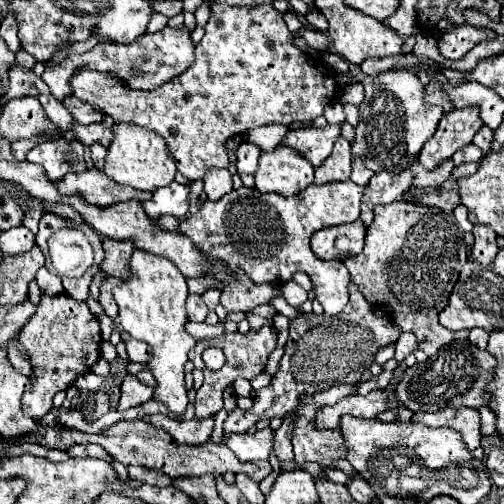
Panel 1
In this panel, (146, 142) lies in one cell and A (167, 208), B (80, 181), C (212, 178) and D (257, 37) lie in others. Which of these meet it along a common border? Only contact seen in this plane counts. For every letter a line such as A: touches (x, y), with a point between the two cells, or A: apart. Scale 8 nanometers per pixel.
A: touches (164, 186)
B: touches (124, 184)
C: apart
D: touches (157, 134)

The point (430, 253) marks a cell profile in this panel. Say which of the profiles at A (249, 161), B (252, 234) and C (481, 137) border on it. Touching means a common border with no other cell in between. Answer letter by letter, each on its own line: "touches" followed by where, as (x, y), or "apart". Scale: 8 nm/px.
A: apart
B: touches (347, 270)
C: apart

